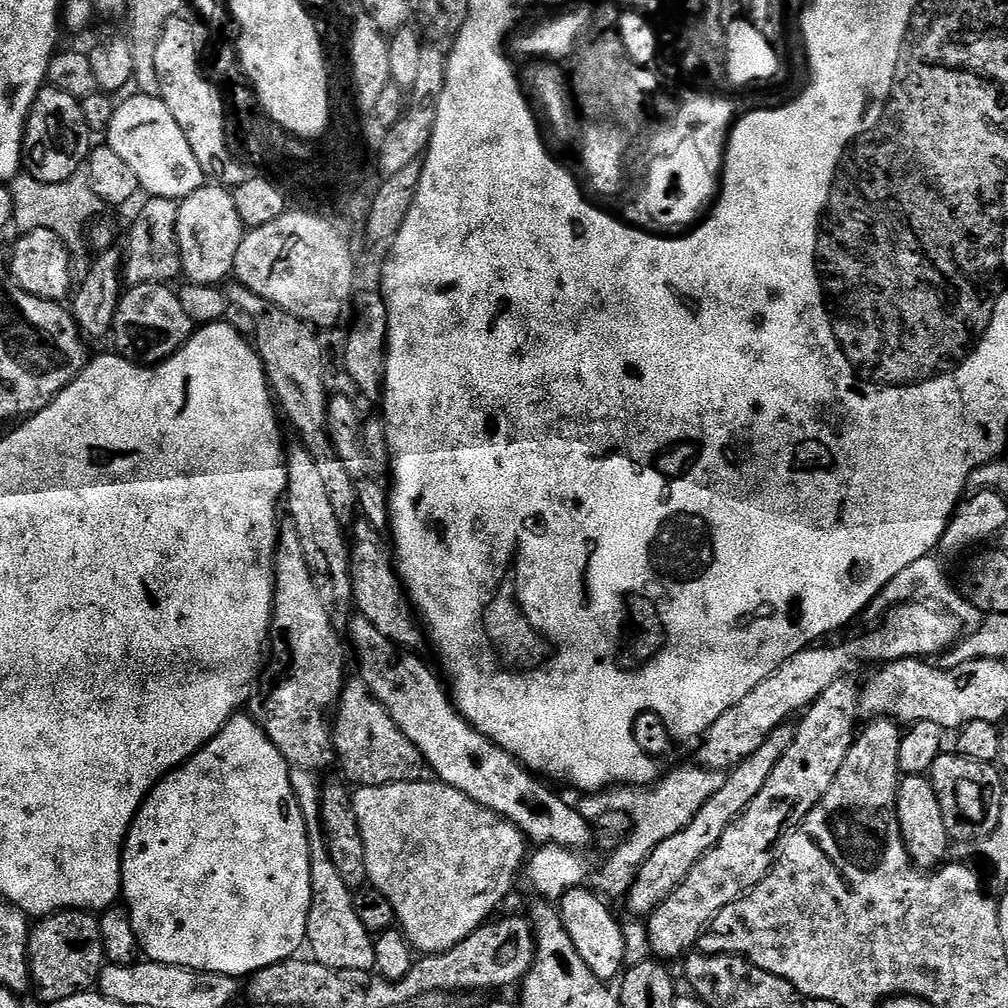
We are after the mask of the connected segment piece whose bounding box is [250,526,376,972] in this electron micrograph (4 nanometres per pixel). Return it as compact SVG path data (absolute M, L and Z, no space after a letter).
M291 526L281 527L280 540L276 544L276 593L270 617L270 655L254 689L250 715L268 735L270 742L278 746L282 758L286 758L290 786L304 815L304 824L308 827L312 901L308 915L307 951L312 951L309 952L311 959L327 968L372 972L376 967L373 933L362 926L353 889L335 868L321 829L321 791L326 780L324 771L337 763L336 747L332 741L332 719L346 683L346 644L342 636L340 641L328 612L329 605L318 594L314 578L310 578L310 566L306 566L306 554L302 554L302 542L298 542L298 530Z

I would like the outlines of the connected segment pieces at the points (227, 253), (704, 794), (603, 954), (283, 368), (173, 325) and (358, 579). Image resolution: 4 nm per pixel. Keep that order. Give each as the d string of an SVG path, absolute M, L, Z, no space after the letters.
M205 186L179 201L179 206L176 233L183 275L188 275L187 279L194 284L219 285L227 281L233 275L234 258L246 231L231 191L224 186Z
M695 767L680 768L677 772L670 773L668 780L661 779L647 790L624 786L619 790L593 792L579 797L580 812L589 818L597 816L604 824L614 823L616 816L632 816L632 833L629 834L628 841L620 845L607 860L596 880L595 887L605 899L625 899L635 880L634 871L644 863L654 846L658 846L658 842L666 842L666 838L690 826L690 822L694 822L694 814L698 814L698 810L702 810L702 806L706 806L706 802L710 802L718 790L722 790L725 778L723 771Z
M572 888L565 896L561 896L558 901L560 917L566 926L566 934L570 934L570 942L574 942L574 950L582 954L582 962L586 962L586 966L590 966L590 970L600 980L612 982L626 968L622 924L620 920L616 921L615 914L607 908L609 905L589 888Z
M238 282L229 283L226 291L231 307L247 310L254 318L254 347L264 364L264 372L268 376L275 403L283 419L288 419L293 430L300 435L299 443L314 458L326 486L326 494L330 494L330 503L334 505L334 514L338 514L341 524L351 525L358 516L356 480L336 457L332 439L328 436L330 391L324 385L324 348L316 337L319 336L317 329Z
M133 284L121 295L111 339L125 360L151 366L169 360L191 337L194 325L182 310L179 295L167 284Z
M362 518L357 519L350 528L350 553L352 555L352 598L351 603L356 604L355 611L366 622L371 622L385 638L390 638L390 642L396 644L400 650L420 650L423 644L426 644L426 632L418 619L403 587L400 573L394 563L394 552L386 543L385 537L370 522Z

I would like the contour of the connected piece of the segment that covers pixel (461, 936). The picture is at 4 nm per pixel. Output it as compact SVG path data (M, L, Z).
M417 778L414 780L403 780L401 784L387 784L386 786L370 786L369 788L356 788L351 793L353 812L357 818L358 830L361 831L362 842L365 843L365 866L368 871L367 883L378 889L386 898L390 898L390 906L396 911L396 924L404 937L408 939L413 949L420 954L431 954L434 952L445 952L462 942L474 930L478 930L493 915L492 911L503 902L516 880L516 871L521 871L526 860L524 847L526 841L524 835L513 826L506 818L502 818L494 810L474 802L474 798L466 798L462 790L454 790L454 786L446 786L435 779Z

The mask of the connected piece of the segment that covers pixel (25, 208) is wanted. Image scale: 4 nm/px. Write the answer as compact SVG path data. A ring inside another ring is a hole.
M87 171L76 172L66 182L47 184L38 182L33 176L17 174L7 185L12 196L12 224L20 227L21 233L30 230L54 230L64 239L73 253L86 248L86 233L97 219L96 212L105 211L106 205L94 194L88 181ZM96 216L96 217L95 217Z

